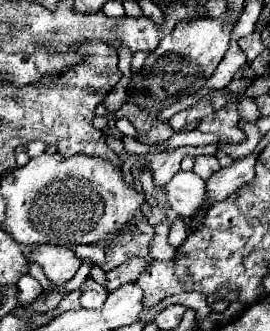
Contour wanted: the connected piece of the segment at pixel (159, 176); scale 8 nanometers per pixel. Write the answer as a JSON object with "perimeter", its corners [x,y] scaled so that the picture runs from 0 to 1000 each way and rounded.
{"perimeter":[[[804,435],[678,441],[678,447],[589,459],[589,465],[522,465],[515,483],[530,483],[537,495],[559,502],[567,544],[581,550],[581,562],[611,562],[611,550],[626,550],[626,538],[641,538],[641,526],[663,520],[663,495],[685,471],[744,471],[744,465],[796,471],[804,465]]]}

